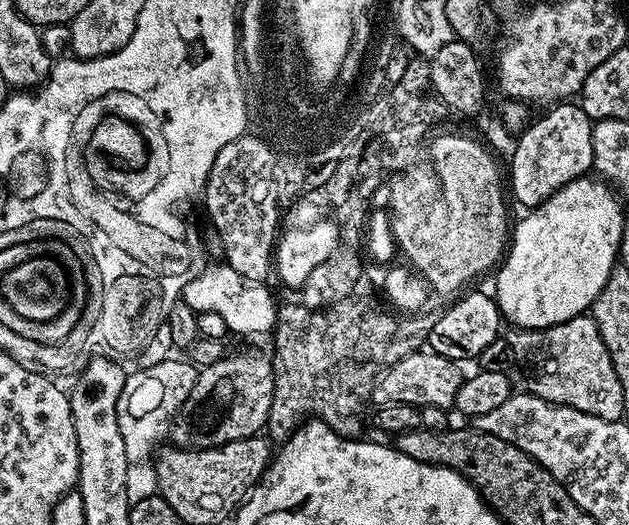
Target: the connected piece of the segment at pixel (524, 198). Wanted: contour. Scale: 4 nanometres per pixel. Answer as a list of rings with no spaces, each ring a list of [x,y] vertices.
[[[560,101],[544,111],[547,112],[516,138],[520,139],[511,155],[509,191],[515,194],[523,209],[540,207],[566,183],[584,178],[592,170],[593,120],[585,114],[582,106],[575,101]]]

